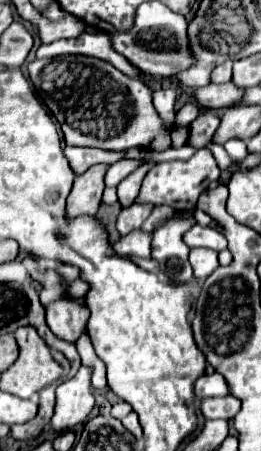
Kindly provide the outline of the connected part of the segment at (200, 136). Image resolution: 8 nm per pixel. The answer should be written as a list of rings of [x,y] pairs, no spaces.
[[[204,111],[202,117],[198,117],[196,121],[190,123],[190,135],[188,135],[188,145],[194,149],[202,149],[208,145],[208,141],[212,139],[214,131],[218,129],[220,117],[216,115],[216,111]]]

